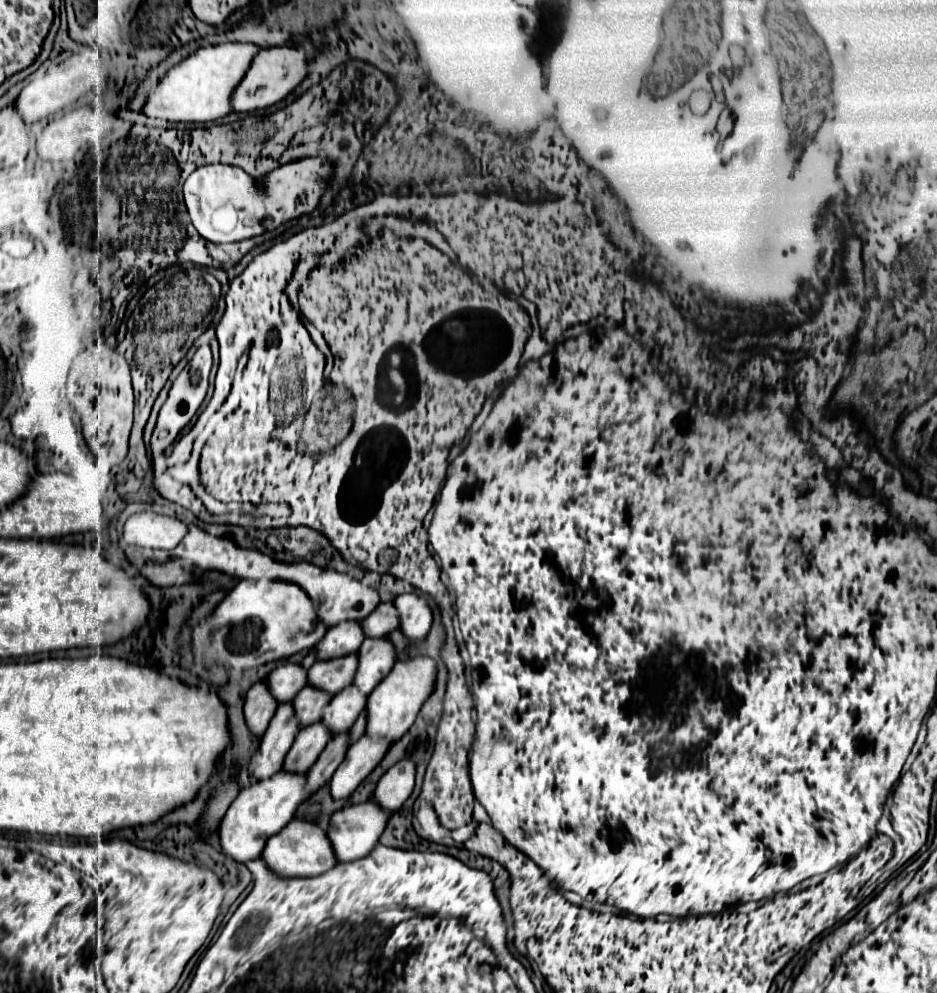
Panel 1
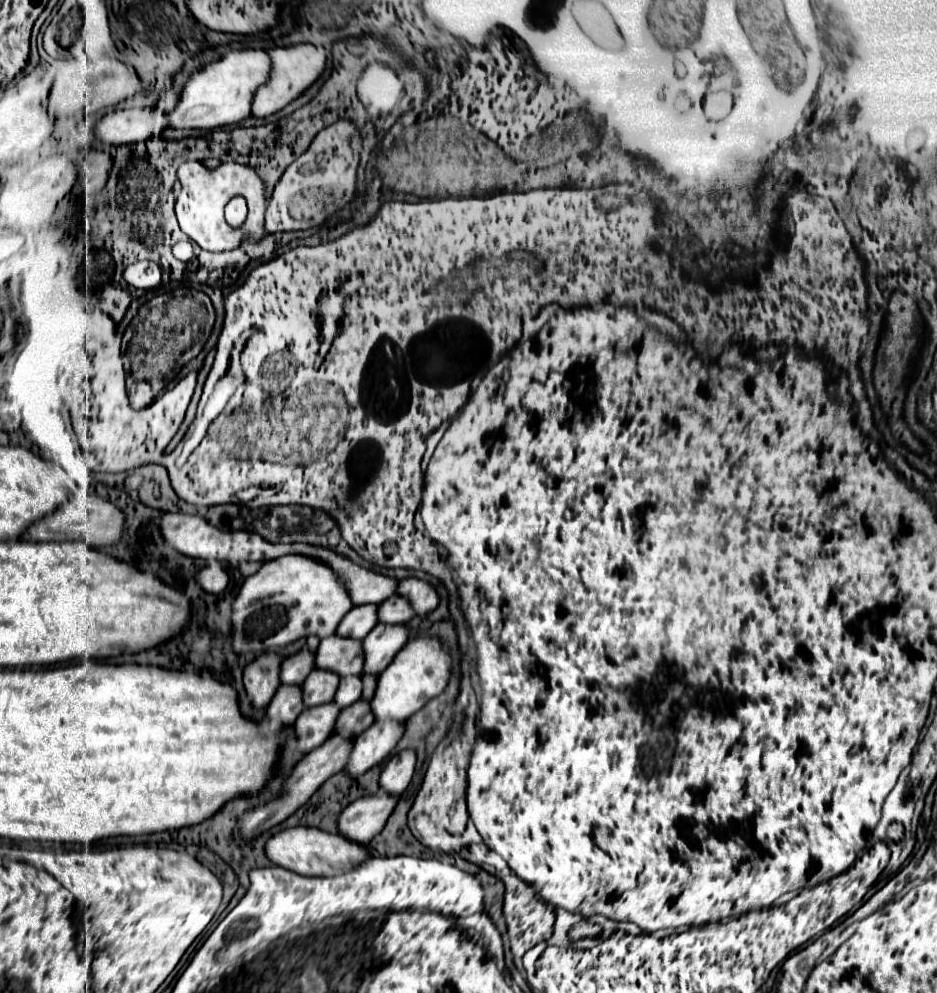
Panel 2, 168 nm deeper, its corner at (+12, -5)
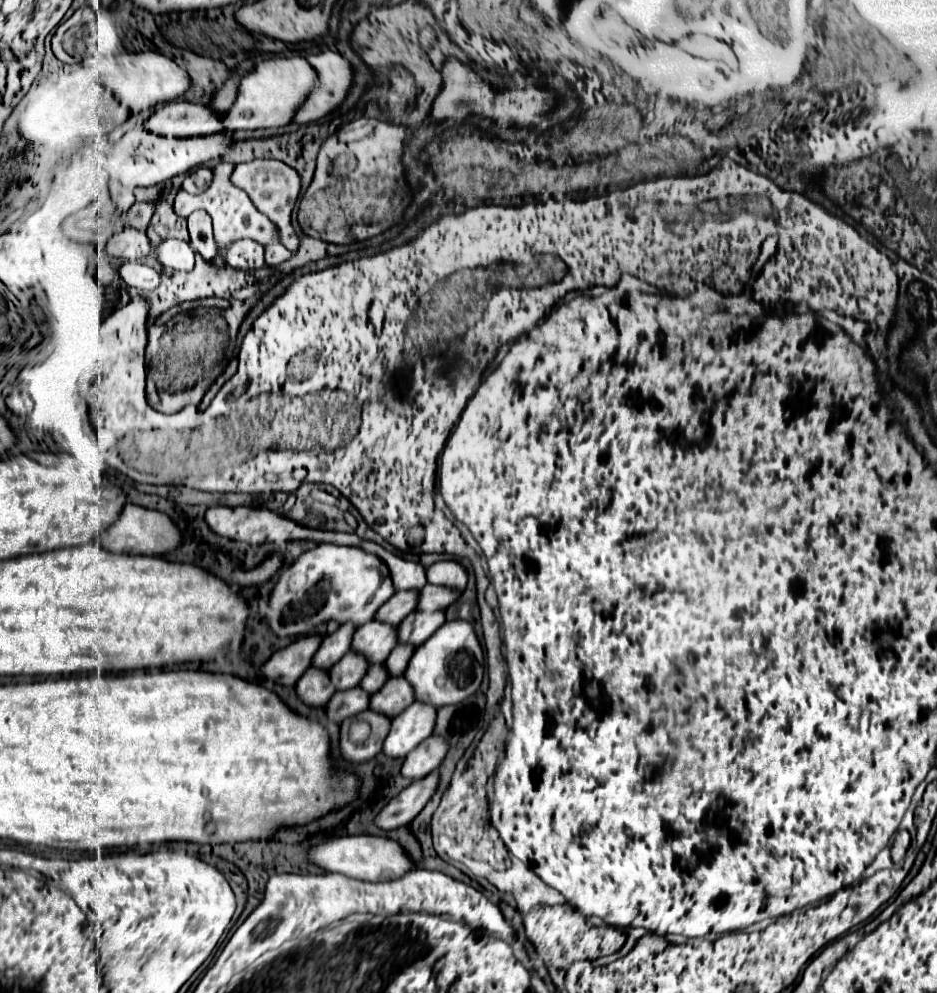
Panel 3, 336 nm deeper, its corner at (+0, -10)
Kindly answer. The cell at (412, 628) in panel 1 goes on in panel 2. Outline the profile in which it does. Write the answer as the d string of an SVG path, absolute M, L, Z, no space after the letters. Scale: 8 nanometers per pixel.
M405 578L399 582L397 594L407 596L413 604L415 614L419 614L419 616L423 616L423 614L427 614L439 606L439 594L437 594L435 586L431 586L427 580Z

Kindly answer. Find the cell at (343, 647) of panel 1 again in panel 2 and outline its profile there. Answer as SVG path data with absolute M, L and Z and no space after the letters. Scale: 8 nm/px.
M379 604L355 606L341 620L341 624L337 628L337 634L351 636L351 638L365 638L371 632L371 628L375 628L375 624L379 622L377 610L379 610Z

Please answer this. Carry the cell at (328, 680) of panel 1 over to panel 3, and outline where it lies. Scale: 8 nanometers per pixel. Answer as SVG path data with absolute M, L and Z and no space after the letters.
M369 621L353 635L351 649L367 659L369 665L385 663L387 655L395 647L395 627L379 621Z

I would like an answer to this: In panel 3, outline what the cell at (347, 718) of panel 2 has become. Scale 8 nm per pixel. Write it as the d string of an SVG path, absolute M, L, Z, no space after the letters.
M395 677L387 679L387 683L375 695L371 695L369 709L393 719L401 711L405 711L411 703L413 703L411 685L403 677Z

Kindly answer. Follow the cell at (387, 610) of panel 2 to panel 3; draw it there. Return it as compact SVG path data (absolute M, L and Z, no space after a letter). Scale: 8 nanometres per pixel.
M425 585L419 591L415 611L439 611L439 609L445 609L447 605L451 605L457 597L459 595L455 595L455 591L447 591L447 587Z

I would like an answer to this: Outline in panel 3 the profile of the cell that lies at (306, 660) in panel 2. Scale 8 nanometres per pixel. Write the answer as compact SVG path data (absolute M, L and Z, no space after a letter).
M339 627L333 635L327 635L313 657L311 667L319 667L319 669L333 667L349 651L353 633L355 633L355 627Z

